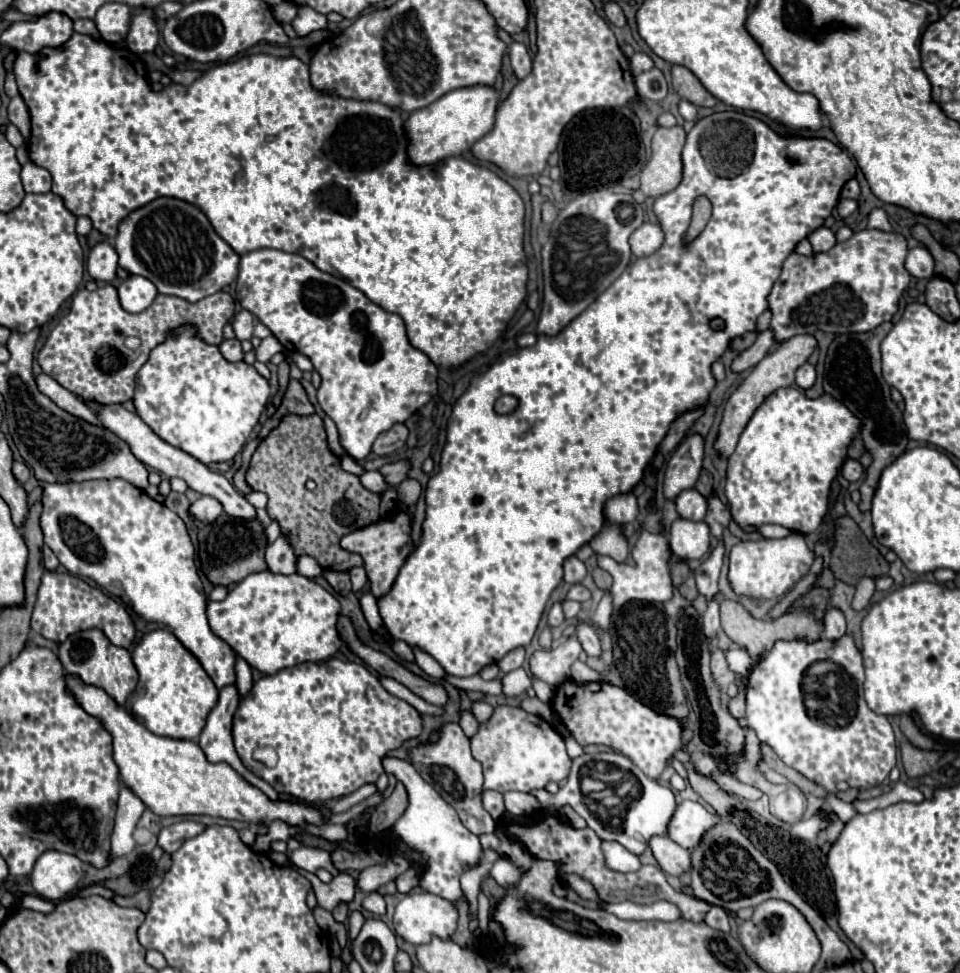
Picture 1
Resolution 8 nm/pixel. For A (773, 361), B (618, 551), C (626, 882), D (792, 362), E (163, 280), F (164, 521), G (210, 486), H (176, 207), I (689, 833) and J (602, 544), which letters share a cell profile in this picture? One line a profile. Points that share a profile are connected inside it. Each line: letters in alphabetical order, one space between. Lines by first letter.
A D
B J
C
E H
F
G
I

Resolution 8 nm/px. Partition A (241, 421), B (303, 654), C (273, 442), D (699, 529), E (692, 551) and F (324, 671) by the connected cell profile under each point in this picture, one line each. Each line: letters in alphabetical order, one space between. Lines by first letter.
A
B
C
D E
F

